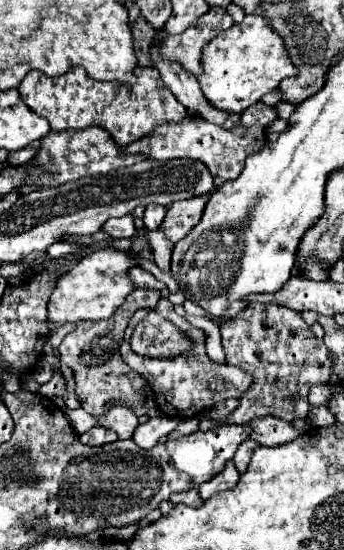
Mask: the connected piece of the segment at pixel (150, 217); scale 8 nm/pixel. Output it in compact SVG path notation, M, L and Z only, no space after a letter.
M157 204L147 206L147 208L145 208L145 216L143 216L145 226L147 226L149 230L157 230L157 228L161 226L163 218L165 218L165 212L167 212L165 206L157 206Z

